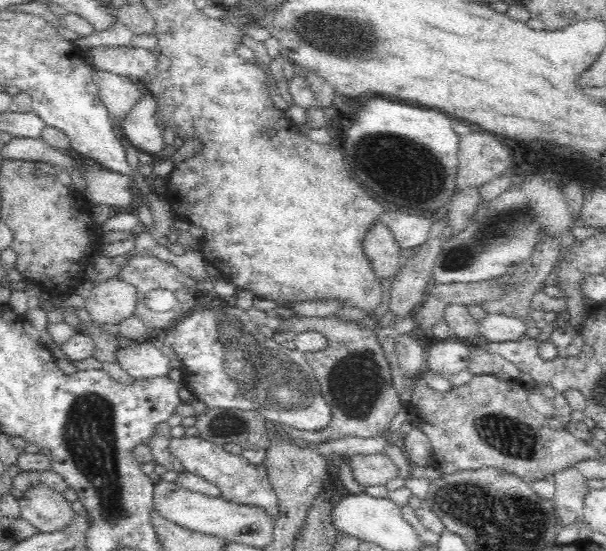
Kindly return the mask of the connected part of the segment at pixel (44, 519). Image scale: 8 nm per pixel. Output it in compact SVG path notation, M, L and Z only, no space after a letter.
M37 482L30 484L22 498L16 498L20 507L20 518L30 522L36 530L52 533L66 527L75 519L72 504L62 492Z

